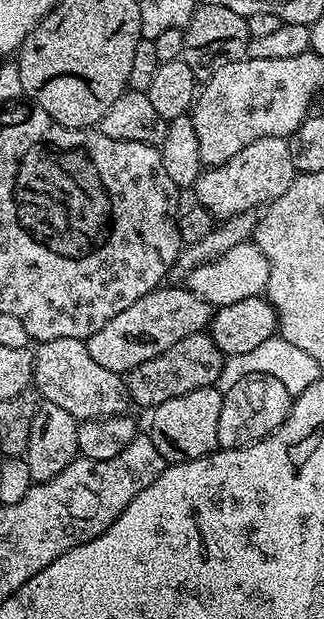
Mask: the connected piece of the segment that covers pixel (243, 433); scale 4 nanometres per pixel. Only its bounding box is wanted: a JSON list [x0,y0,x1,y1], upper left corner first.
[218,374,294,448]

